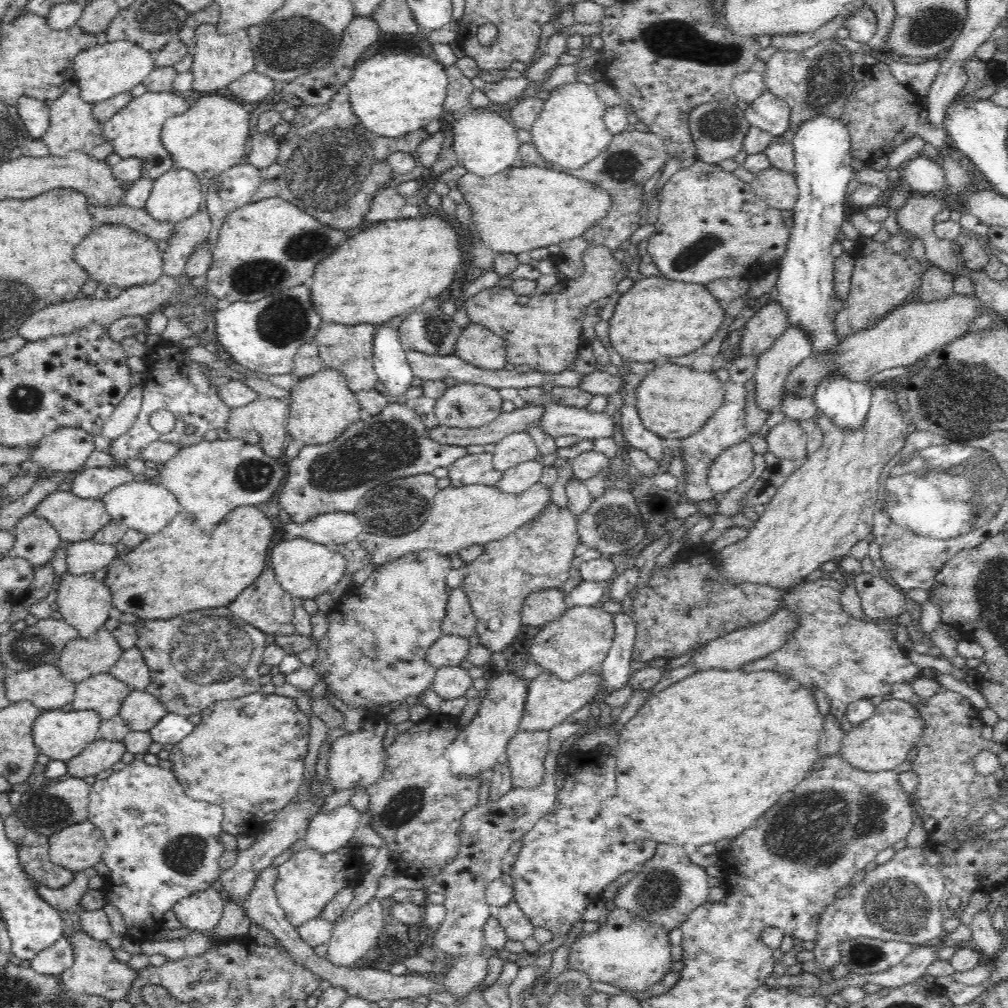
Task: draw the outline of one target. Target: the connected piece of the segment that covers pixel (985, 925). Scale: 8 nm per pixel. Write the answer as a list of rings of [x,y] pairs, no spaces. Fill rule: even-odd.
[[[986,908],[976,914],[969,925],[972,930],[971,946],[981,951],[983,960],[991,961],[1003,949],[1002,933],[992,926],[992,913]]]

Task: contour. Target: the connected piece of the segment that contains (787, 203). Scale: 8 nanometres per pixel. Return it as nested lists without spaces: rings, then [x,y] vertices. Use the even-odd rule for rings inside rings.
[[[773,167],[756,173],[751,188],[770,207],[780,211],[792,210],[799,198],[795,176]]]

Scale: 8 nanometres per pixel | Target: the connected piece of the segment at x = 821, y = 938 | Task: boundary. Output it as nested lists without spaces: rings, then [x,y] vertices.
[[[905,847],[896,851],[889,861],[866,872],[864,880],[856,883],[844,898],[836,898],[820,914],[818,938],[812,942],[816,964],[824,971],[834,968],[840,962],[840,944],[860,936],[880,940],[899,940],[913,946],[939,942],[940,937],[945,934],[943,925],[946,918],[940,909],[944,889],[942,873],[936,865],[928,864],[922,855],[922,847]]]

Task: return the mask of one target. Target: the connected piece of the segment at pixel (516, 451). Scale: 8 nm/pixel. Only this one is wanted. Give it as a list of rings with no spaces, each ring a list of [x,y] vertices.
[[[525,430],[512,432],[496,444],[493,452],[493,465],[500,471],[508,470],[521,462],[536,458],[538,448],[531,434]]]

